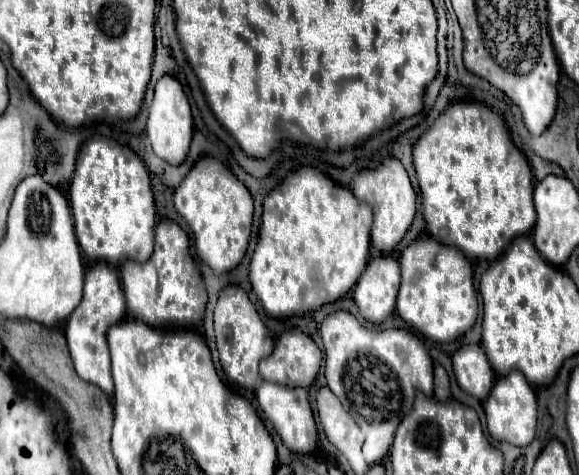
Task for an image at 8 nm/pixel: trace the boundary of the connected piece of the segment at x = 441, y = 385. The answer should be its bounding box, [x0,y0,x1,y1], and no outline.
[434,363,450,401]

